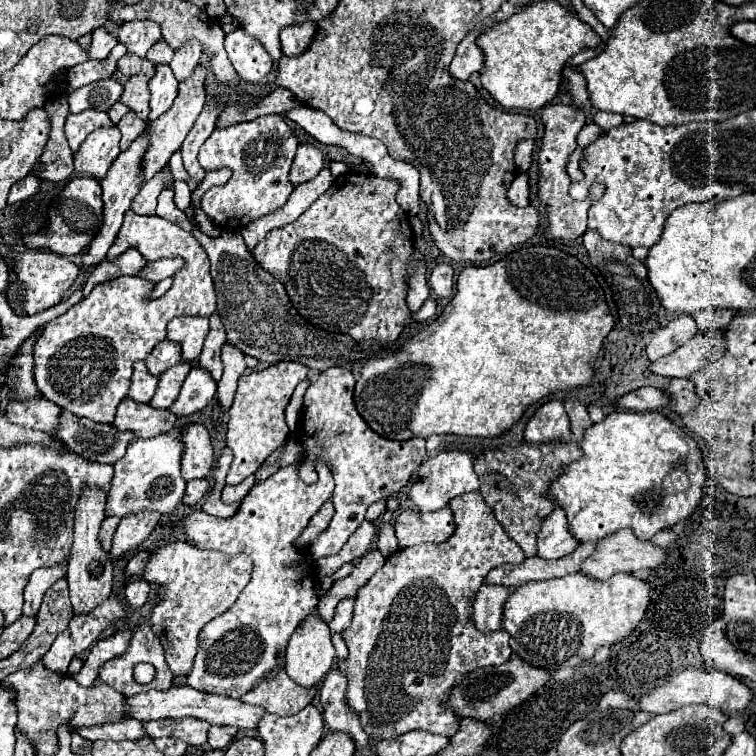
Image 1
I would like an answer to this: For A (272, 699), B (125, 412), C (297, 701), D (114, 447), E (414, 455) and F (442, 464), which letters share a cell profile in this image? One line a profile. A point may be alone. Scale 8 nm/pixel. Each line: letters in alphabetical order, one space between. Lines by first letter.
A C
B
D
E
F

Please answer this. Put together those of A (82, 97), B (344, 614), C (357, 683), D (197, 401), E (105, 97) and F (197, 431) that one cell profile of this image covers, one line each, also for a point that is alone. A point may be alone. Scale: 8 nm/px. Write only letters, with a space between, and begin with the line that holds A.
A E
B
C
D
F

